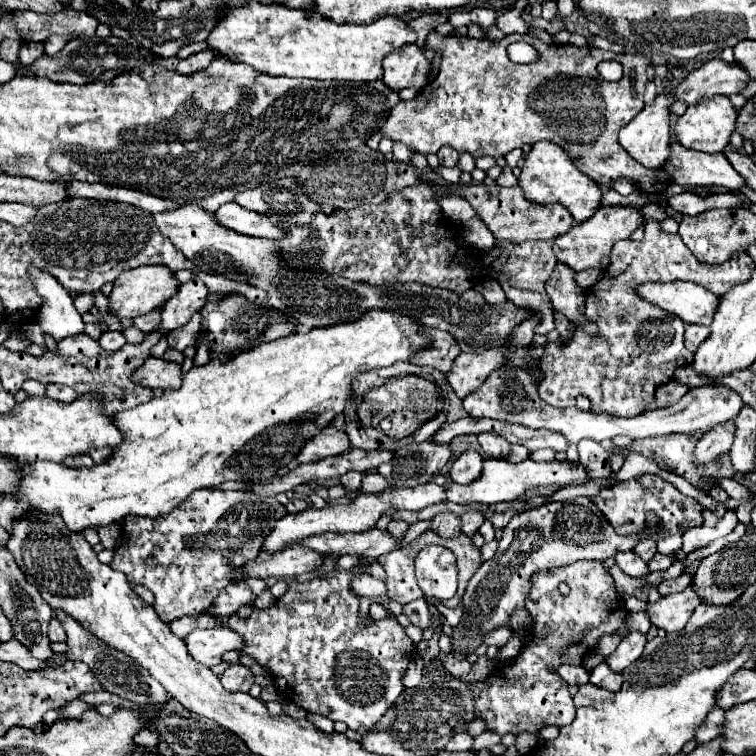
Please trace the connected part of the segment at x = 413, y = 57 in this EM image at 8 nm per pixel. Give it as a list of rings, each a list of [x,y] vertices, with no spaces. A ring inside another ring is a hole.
[[[405,44],[383,60],[383,82],[397,92],[403,88],[421,90],[427,84],[427,72],[429,62],[417,44]]]

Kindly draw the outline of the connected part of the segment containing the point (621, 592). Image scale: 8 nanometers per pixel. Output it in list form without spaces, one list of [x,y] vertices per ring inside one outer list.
[[[617,565],[612,566],[609,569],[609,573],[613,577],[617,589],[617,593],[620,597],[627,597],[634,595],[636,589],[645,584],[645,577],[633,578],[626,575]]]

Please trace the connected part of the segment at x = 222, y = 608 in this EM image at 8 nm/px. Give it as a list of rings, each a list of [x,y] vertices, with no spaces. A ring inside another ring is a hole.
[[[229,584],[221,594],[215,598],[213,606],[207,610],[213,616],[231,616],[235,614],[241,606],[251,606],[255,602],[255,594],[251,592],[249,586],[233,586]]]

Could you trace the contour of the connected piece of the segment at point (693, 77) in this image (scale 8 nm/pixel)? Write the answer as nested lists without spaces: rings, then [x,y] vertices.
[[[719,58],[705,62],[701,68],[693,70],[675,90],[675,98],[687,104],[697,104],[701,98],[715,94],[739,94],[751,82],[749,74],[737,64],[723,62]]]

